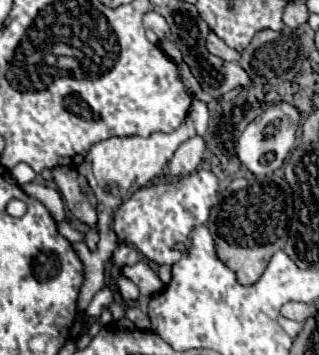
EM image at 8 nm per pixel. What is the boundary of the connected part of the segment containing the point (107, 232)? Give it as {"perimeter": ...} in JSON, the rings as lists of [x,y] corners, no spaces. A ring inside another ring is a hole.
{"perimeter":[[[187,117],[179,129],[171,131],[171,133],[151,133],[149,137],[109,137],[105,141],[99,141],[87,155],[87,161],[91,163],[91,189],[95,193],[97,199],[97,215],[99,215],[99,245],[97,251],[89,251],[84,242],[75,243],[74,250],[81,263],[83,263],[83,285],[81,285],[81,293],[77,299],[77,309],[85,311],[87,305],[91,303],[93,295],[99,293],[105,285],[105,261],[111,259],[111,253],[117,247],[117,237],[111,229],[113,223],[113,215],[119,209],[119,205],[123,203],[123,199],[127,199],[127,195],[131,195],[131,191],[135,191],[135,187],[145,187],[147,183],[151,183],[155,177],[163,175],[173,153],[177,151],[177,147],[187,141],[191,135],[195,135],[195,127],[193,121]]]}

